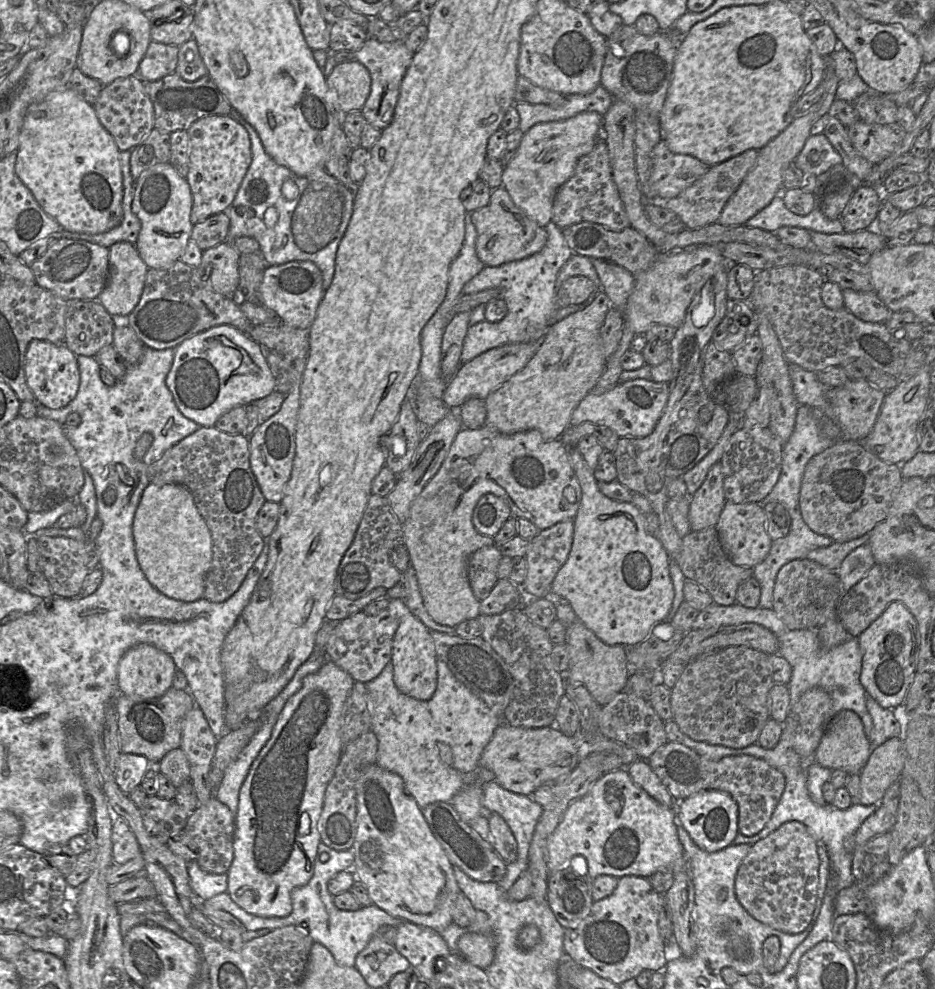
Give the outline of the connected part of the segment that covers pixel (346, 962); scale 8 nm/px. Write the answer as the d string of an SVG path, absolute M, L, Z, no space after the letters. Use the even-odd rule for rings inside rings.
M322 842L319 843L314 861L314 871L310 881L291 892L292 912L284 917L284 920L275 922L286 926L301 925L308 930L308 934L314 943L320 943L326 947L336 962L342 966L355 967L357 955L367 946L370 939L376 935L378 930L386 925L397 926L401 919L391 916L378 906L371 904L357 911L345 911L338 909L333 896L329 893L328 881L337 873L352 869L354 864L354 853L352 848L345 851L336 851Z

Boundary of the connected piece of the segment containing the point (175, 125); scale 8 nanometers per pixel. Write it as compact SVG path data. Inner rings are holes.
M176 72L155 80L143 80L144 87L153 103L154 127L160 132L172 133L188 130L196 120L211 115L230 115L232 107L207 74L195 80L184 80Z

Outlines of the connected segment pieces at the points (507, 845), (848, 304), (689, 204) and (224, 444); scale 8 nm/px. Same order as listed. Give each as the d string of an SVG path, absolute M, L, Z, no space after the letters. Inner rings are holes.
M486 813L488 817L490 844L505 864L512 863L518 855L516 839L502 816Z
M843 289L844 307L865 322L885 323L891 311L877 294Z
M749 149L729 160L709 167L705 175L675 198L657 198L651 201L675 212L683 221L685 228L698 229L713 224L718 221L724 206L755 165L758 152L759 150Z
M215 426L200 427L169 448L159 460L148 467L150 483L176 483L188 488L212 537L212 562L205 579L204 598L211 602L224 602L242 585L247 573L259 557L266 540L256 528L256 518L266 499L260 491L250 466L249 437L229 434Z

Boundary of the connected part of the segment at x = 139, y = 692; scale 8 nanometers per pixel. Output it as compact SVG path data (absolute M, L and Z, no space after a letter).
M150 644L130 648L121 658L117 672L118 693L133 700L152 700L163 696L171 687L176 666L170 655Z

